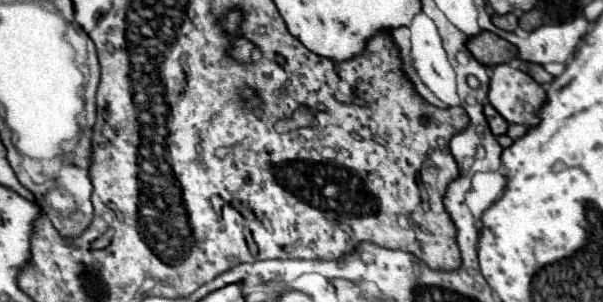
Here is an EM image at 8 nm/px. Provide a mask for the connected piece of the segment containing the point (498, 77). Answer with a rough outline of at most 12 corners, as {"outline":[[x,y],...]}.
{"outline":[[492,69],[488,101],[508,123],[532,127],[546,93],[528,73]]}

